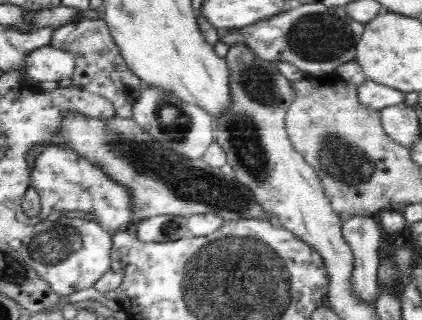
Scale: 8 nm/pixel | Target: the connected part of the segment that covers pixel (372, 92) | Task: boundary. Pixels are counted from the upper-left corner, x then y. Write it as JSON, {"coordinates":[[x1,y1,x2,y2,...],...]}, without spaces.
{"coordinates":[[367,79,358,86,359,102,370,109,379,110,394,104,403,104,405,95,402,90,397,90,392,86,373,82]]}

